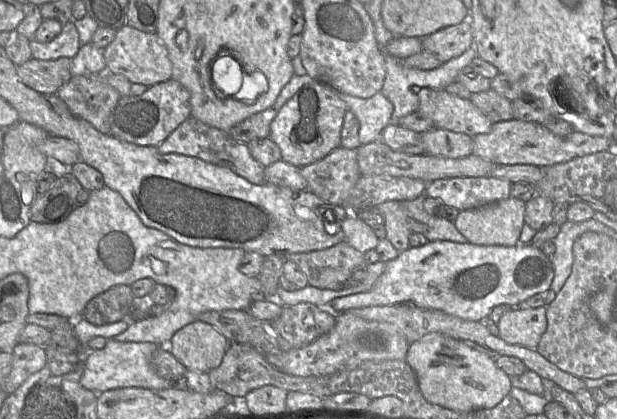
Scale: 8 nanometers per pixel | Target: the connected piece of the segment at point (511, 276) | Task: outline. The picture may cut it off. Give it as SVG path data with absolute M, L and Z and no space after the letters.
M428 241L420 247L409 247L387 262L384 272L369 291L336 298L330 302L330 306L342 313L357 308L414 304L419 308L440 310L465 320L484 322L494 307L502 304L518 306L526 299L549 290L553 279L552 261L532 244L505 247L475 245L469 242Z

